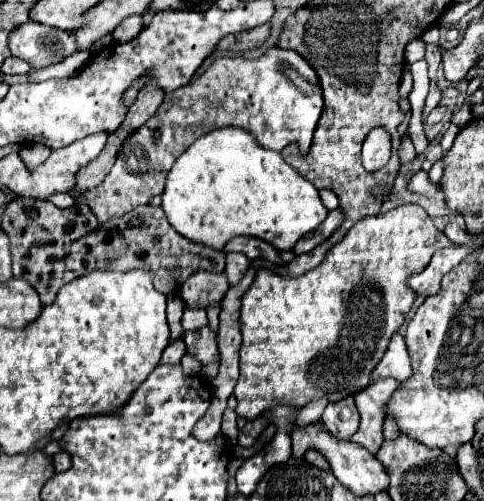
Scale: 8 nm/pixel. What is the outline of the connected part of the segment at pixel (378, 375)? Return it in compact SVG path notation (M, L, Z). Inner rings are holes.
M396 333L390 339L390 345L388 345L382 361L372 371L372 381L392 377L392 379L404 383L410 375L412 375L412 367L410 367L410 357L406 353L404 337L400 333Z

